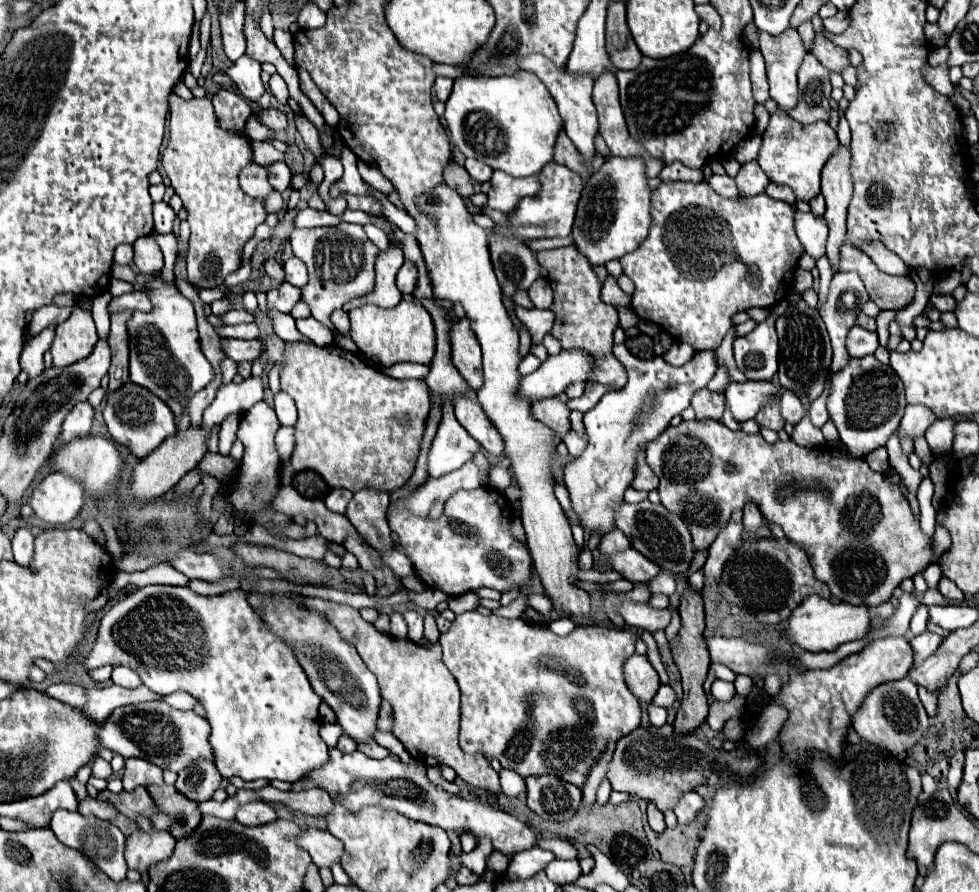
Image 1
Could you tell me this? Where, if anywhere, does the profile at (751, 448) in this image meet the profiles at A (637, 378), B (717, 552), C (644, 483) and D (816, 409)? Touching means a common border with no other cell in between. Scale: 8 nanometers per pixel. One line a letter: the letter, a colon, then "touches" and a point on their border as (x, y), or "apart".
A: touches (655, 439)
B: touches (720, 531)
C: touches (652, 471)
D: apart

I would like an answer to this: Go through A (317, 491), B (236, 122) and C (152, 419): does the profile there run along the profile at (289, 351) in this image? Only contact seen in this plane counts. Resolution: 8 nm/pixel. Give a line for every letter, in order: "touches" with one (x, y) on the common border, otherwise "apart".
A: touches (319, 474)
B: apart
C: apart

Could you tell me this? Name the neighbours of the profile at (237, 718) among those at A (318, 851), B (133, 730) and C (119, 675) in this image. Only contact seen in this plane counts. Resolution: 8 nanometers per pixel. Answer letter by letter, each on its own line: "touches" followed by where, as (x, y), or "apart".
A: apart
B: touches (208, 738)
C: touches (130, 669)

